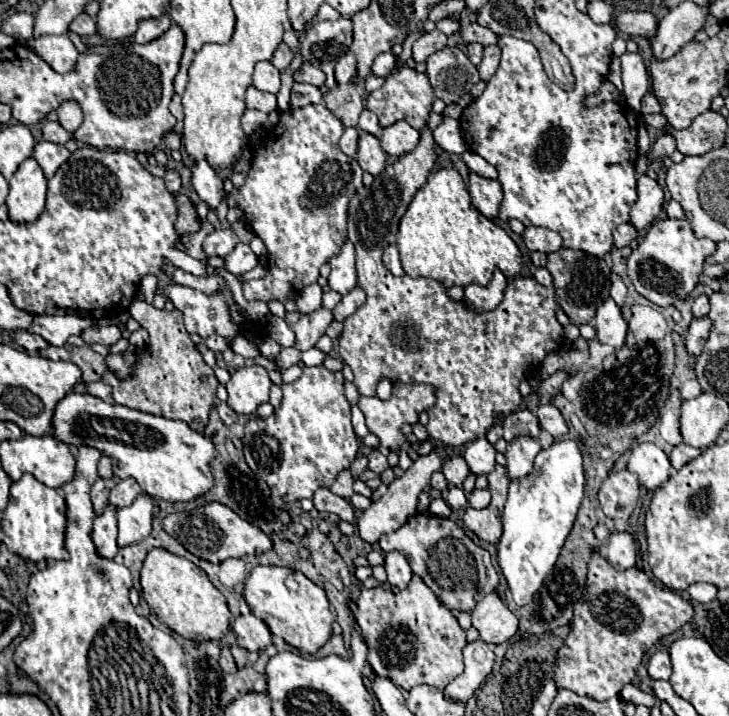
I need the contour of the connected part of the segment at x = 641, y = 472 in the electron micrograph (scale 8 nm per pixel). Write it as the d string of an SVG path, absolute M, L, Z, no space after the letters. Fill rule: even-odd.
M638 444L628 460L628 470L638 476L640 486L654 490L662 486L670 478L670 460L668 456L654 444Z

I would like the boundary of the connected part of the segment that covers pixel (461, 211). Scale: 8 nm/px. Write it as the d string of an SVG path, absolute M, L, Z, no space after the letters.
M442 168L434 174L430 174L424 188L418 190L414 200L410 202L404 218L400 220L400 230L396 236L396 244L400 250L402 268L412 278L432 278L444 284L444 288L450 286L488 286L494 274L494 268L498 268L506 278L514 278L522 270L522 254L516 246L516 242L508 236L504 228L500 228L494 220L480 214L476 208L472 208L470 194L464 186L462 176L454 168Z

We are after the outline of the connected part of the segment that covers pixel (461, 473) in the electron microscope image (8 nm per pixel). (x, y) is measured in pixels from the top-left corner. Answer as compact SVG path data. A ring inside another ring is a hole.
M452 456L446 464L444 464L444 476L450 484L454 484L456 488L462 488L464 478L470 474L466 460L462 460L462 456Z

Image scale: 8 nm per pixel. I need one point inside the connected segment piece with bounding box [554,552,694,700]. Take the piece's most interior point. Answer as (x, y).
(624, 614)

